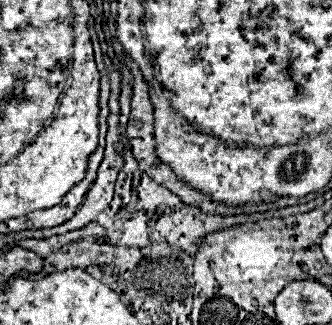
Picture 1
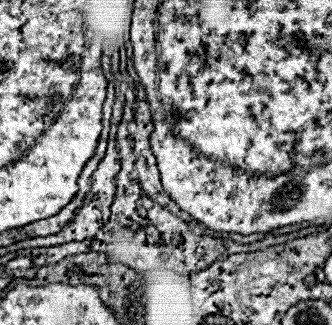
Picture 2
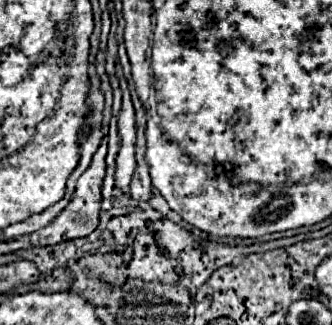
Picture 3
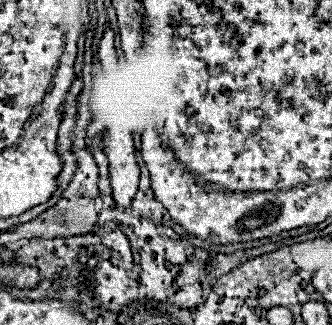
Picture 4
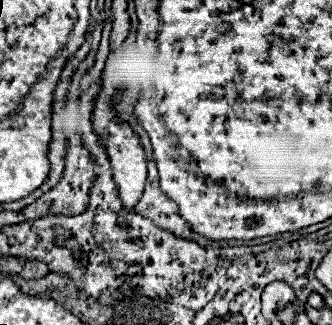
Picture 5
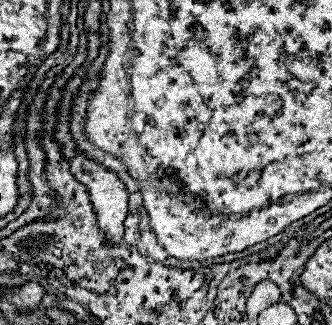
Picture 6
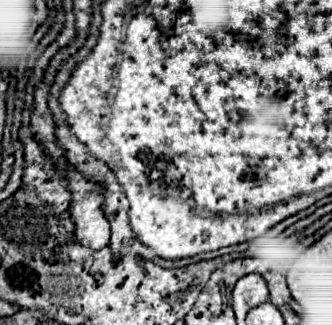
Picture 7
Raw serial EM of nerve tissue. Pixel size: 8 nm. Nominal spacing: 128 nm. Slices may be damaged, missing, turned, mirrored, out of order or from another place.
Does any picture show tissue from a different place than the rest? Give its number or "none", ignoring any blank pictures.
none

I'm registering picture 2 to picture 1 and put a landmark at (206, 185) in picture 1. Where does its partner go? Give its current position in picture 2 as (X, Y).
(217, 204)

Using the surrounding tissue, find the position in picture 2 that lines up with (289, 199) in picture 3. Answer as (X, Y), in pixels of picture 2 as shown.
(288, 197)

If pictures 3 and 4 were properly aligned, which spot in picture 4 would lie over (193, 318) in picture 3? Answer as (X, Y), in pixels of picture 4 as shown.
(196, 322)

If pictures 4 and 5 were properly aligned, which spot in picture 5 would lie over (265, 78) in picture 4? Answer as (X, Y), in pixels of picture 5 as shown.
(284, 71)

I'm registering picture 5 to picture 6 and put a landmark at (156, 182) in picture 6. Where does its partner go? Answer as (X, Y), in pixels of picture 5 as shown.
(166, 167)

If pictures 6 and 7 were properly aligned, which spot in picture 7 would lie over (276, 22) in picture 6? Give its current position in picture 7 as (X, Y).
(276, 17)

